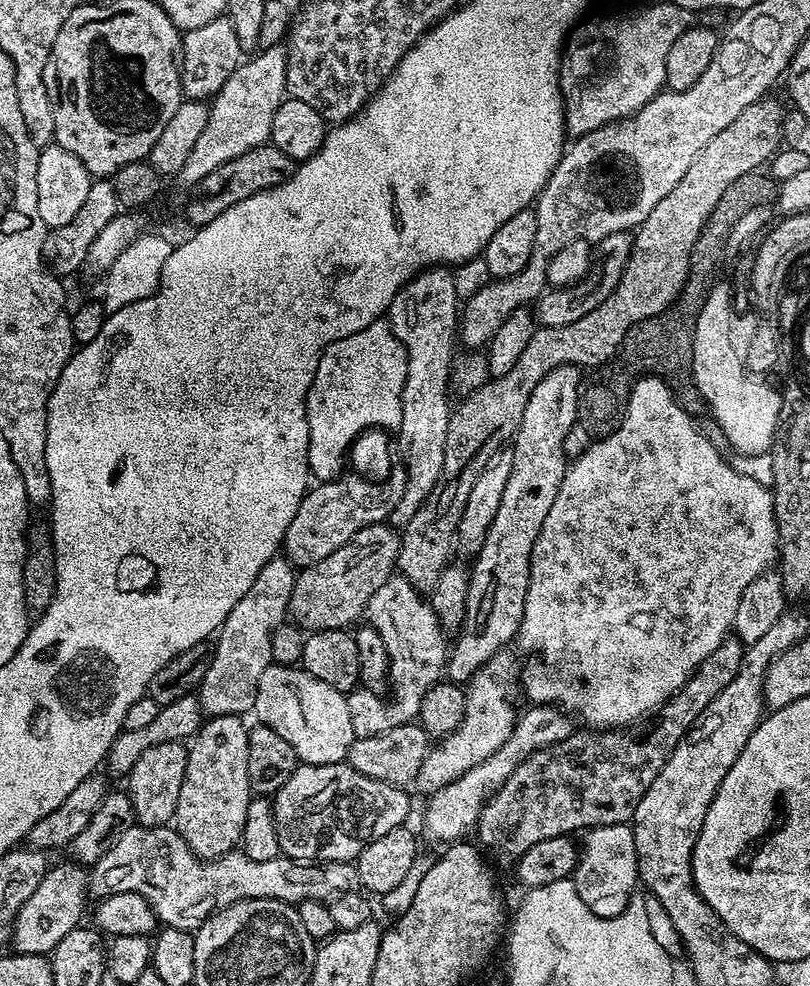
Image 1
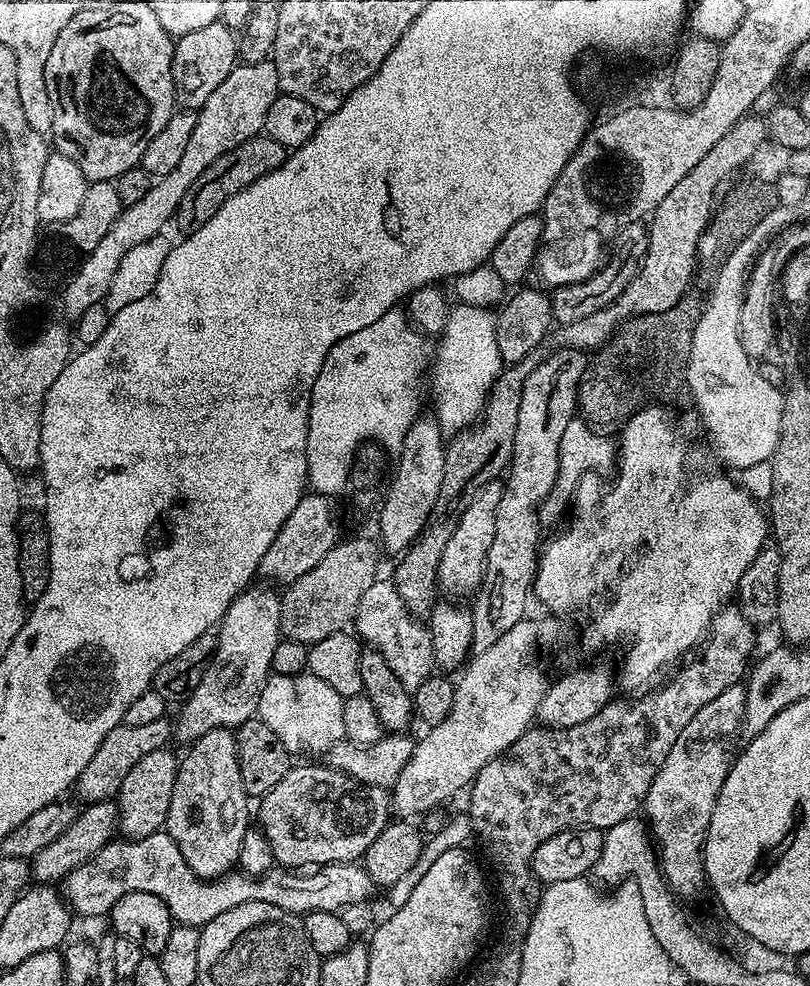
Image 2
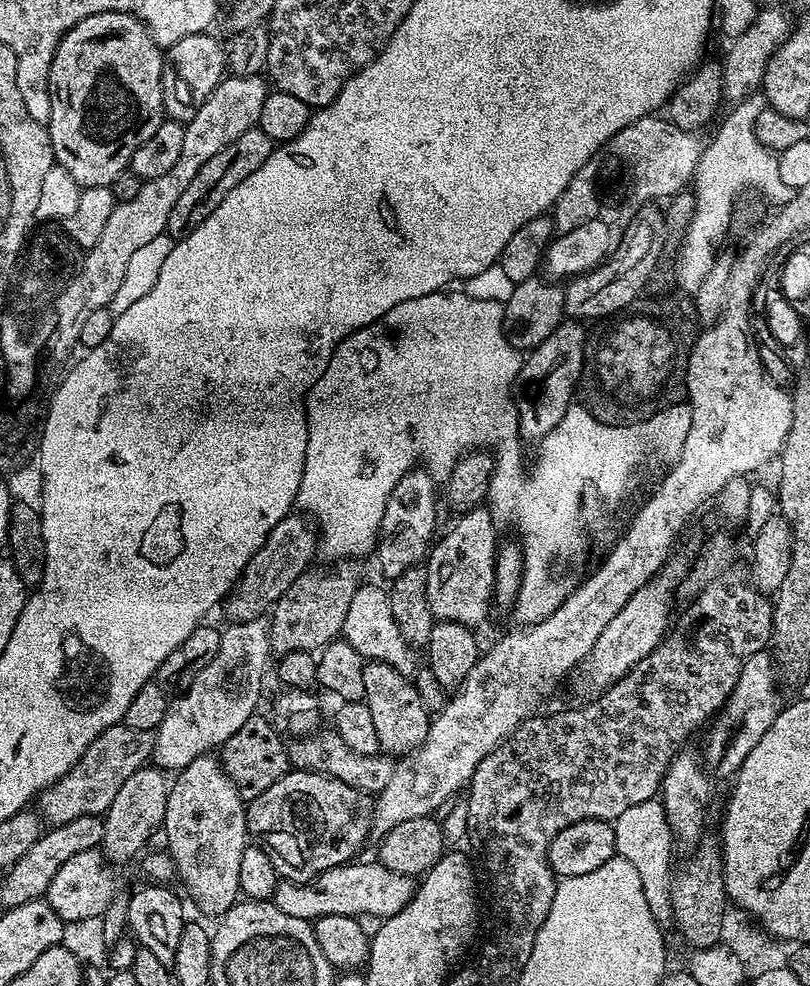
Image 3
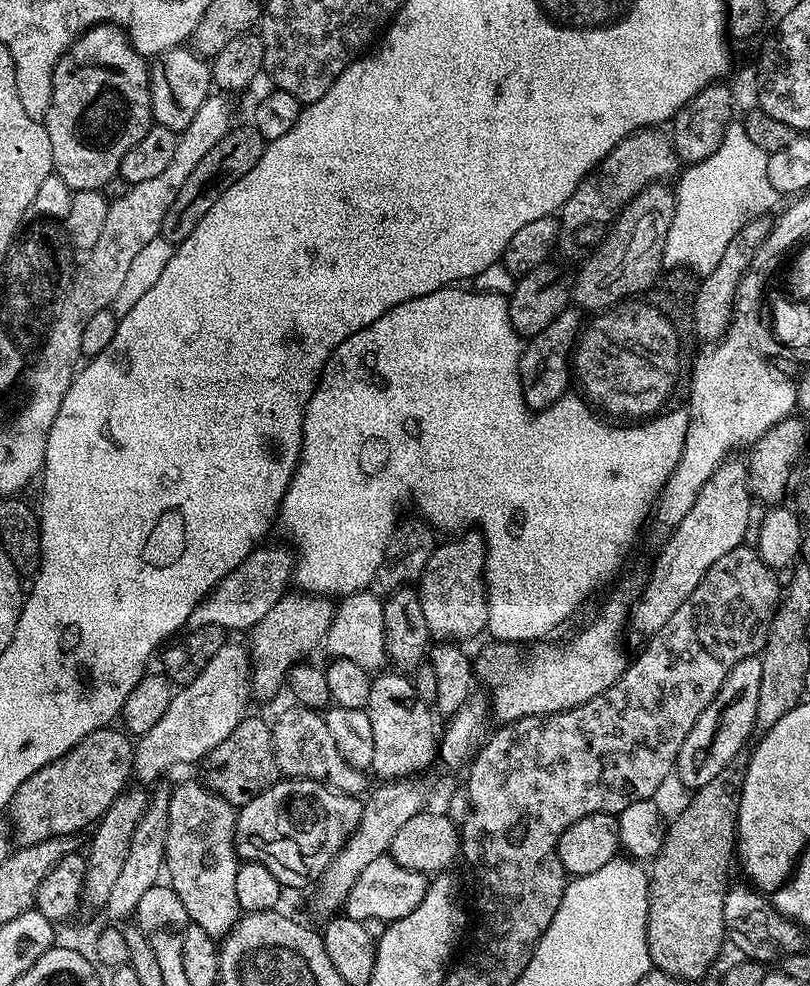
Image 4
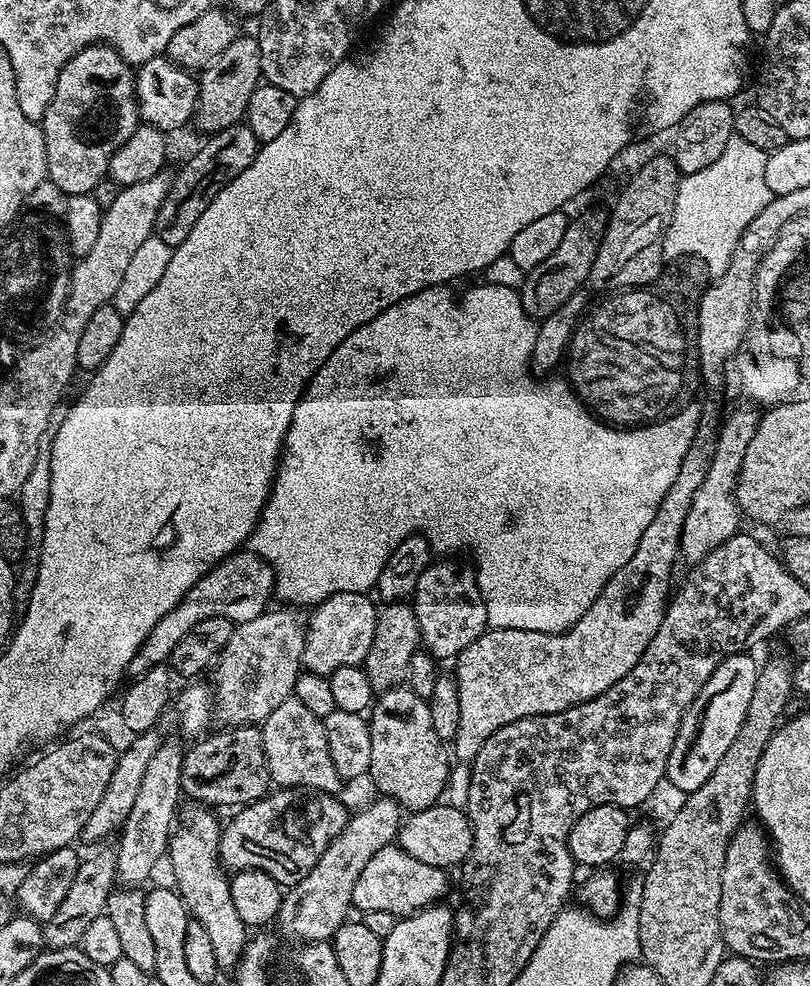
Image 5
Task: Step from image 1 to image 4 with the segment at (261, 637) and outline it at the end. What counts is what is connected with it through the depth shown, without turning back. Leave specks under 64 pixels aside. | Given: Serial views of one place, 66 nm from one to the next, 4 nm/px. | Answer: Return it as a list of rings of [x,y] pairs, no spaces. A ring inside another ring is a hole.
[[[232,640],[225,641],[194,682],[173,693],[169,709],[162,714],[161,721],[137,739],[132,758],[135,779],[146,784],[176,764],[199,763],[239,726],[247,713],[246,704],[252,693],[251,655],[247,647]]]

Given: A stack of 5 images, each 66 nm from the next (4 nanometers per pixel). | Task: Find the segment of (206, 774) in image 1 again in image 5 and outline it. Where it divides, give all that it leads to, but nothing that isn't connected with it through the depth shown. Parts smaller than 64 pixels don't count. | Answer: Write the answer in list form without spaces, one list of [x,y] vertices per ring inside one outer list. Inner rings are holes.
[[[188,806],[182,812],[184,825],[173,831],[166,853],[167,859],[172,859],[172,876],[174,887],[184,899],[191,919],[197,920],[205,927],[210,943],[214,945],[214,954],[218,958],[218,966],[222,970],[235,969],[240,963],[244,947],[250,939],[248,925],[238,918],[238,910],[234,906],[234,898],[230,898],[229,873],[220,863],[220,833],[221,821],[216,821],[215,811],[204,806]]]

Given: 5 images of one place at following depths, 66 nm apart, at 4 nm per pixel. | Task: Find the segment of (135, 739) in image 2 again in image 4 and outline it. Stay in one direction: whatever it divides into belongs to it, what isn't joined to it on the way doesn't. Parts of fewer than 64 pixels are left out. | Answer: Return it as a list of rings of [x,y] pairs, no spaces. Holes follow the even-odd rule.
[[[109,726],[99,728],[90,733],[82,742],[78,742],[62,758],[50,761],[42,770],[38,770],[14,794],[12,803],[6,809],[7,819],[10,821],[17,845],[37,844],[46,838],[59,836],[76,836],[89,824],[95,825],[104,812],[125,791],[129,785],[128,778],[133,775],[132,758],[134,740],[127,731],[119,727]]]

